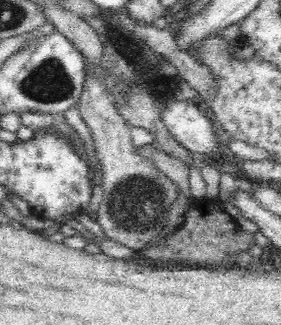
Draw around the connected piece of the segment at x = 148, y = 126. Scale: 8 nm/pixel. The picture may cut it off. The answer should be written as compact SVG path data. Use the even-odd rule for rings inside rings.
M101 8L104 16L83 18L98 33L103 44L103 60L109 74L108 82L114 81L113 95L119 113L127 120L133 129L142 129L156 136L153 145L166 154L180 158L186 165L192 161L190 151L185 149L168 132L163 121L163 110L167 109L170 102L195 102L197 90L180 74L180 71L168 63L151 46L137 37L133 30L128 30L118 22L117 14L120 10Z

